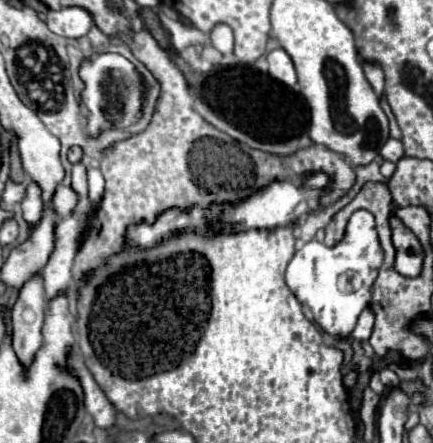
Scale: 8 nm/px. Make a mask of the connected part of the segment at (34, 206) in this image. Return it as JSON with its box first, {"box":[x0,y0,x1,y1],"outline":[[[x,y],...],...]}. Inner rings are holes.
{"box":[22,183,42,225],"outline":[[[30,183],[26,197],[22,199],[22,211],[24,211],[24,219],[32,225],[36,225],[42,217],[42,199],[40,199],[40,189],[38,185]]]}

